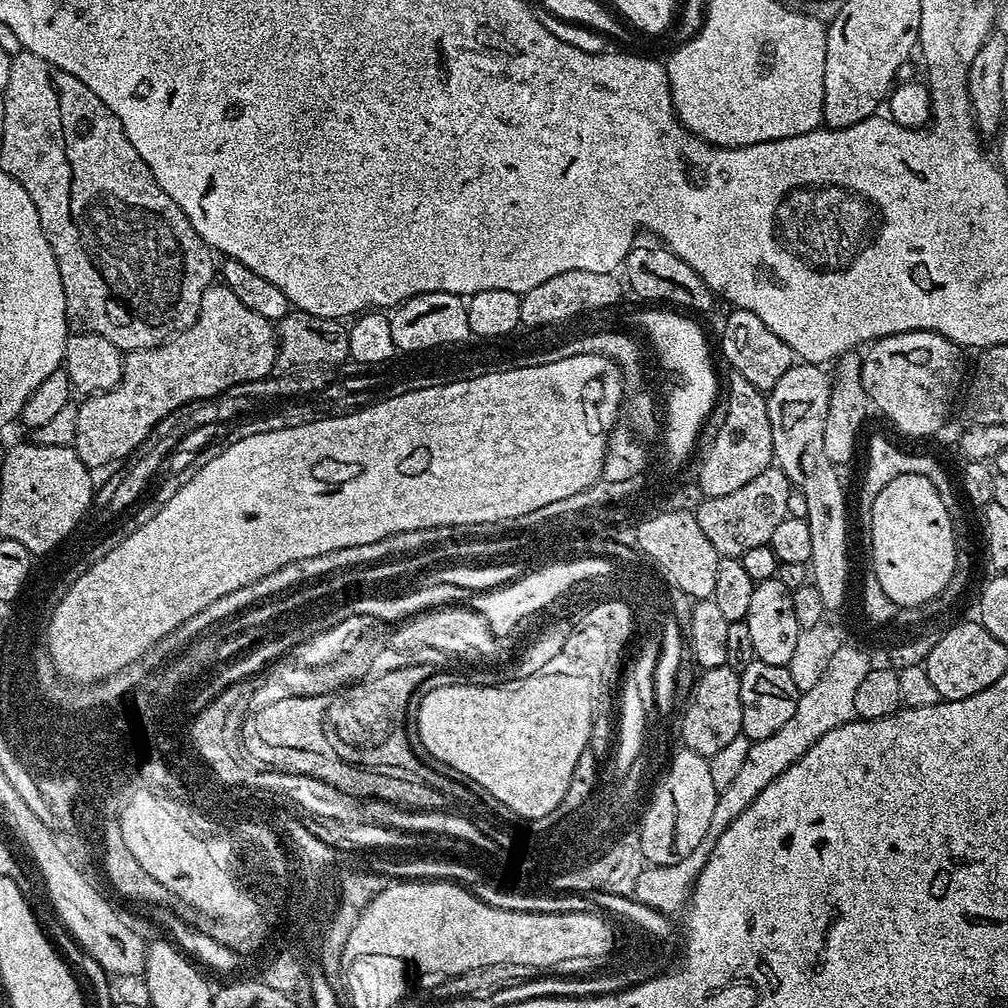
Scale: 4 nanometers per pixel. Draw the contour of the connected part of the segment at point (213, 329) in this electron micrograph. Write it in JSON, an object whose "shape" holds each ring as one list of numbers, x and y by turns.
{"shape":[[213,282,206,290,194,326,185,332,177,332,171,340,166,340,156,348,143,348,124,356,124,372,120,380,108,392,98,392,81,399,78,404,78,430,74,445,78,458,90,470,97,470,103,464,123,461,140,447,152,428,172,411,184,404,196,401,211,401,229,393,236,384,263,380,273,375,278,364,278,341,273,321,254,314,222,282]]}

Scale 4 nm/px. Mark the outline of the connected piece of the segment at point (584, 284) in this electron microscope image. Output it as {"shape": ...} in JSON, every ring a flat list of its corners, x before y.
{"shape":[[566,270,562,274,554,274,554,278,546,278,542,286,534,286,534,290,521,295,520,322,525,329,560,324,563,320,584,316,587,312,600,312,603,308,614,307,623,292,626,292,626,288,619,275,610,272,594,274,594,270]]}

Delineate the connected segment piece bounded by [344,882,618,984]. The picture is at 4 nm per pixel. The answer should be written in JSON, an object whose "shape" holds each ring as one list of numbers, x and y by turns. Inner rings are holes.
{"shape":[[392,882,357,915,355,924,348,932,344,948,348,951,350,974,354,974,352,984,357,984,362,979,358,975,358,958,367,952,396,952,396,956,420,960,424,968,436,968,437,978,460,975,468,968,492,963,521,963,547,970,568,968,571,964,584,964,587,960,600,960,611,954,612,947,617,947,618,940,616,942,612,937,612,928,603,920,605,917,589,911,512,911,495,908,456,882]]}

